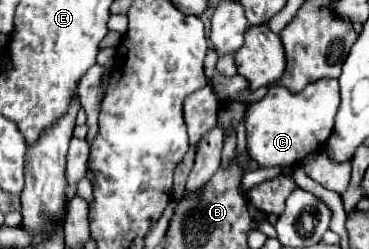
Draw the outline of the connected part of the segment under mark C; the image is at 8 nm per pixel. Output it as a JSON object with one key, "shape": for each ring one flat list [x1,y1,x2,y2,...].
{"shape":[[321,79,307,85,301,93,293,95,283,85,271,85,267,95,247,105,245,131,247,151,261,167,287,167,303,161,309,153,321,151,333,131,335,113,339,107,337,79]]}

